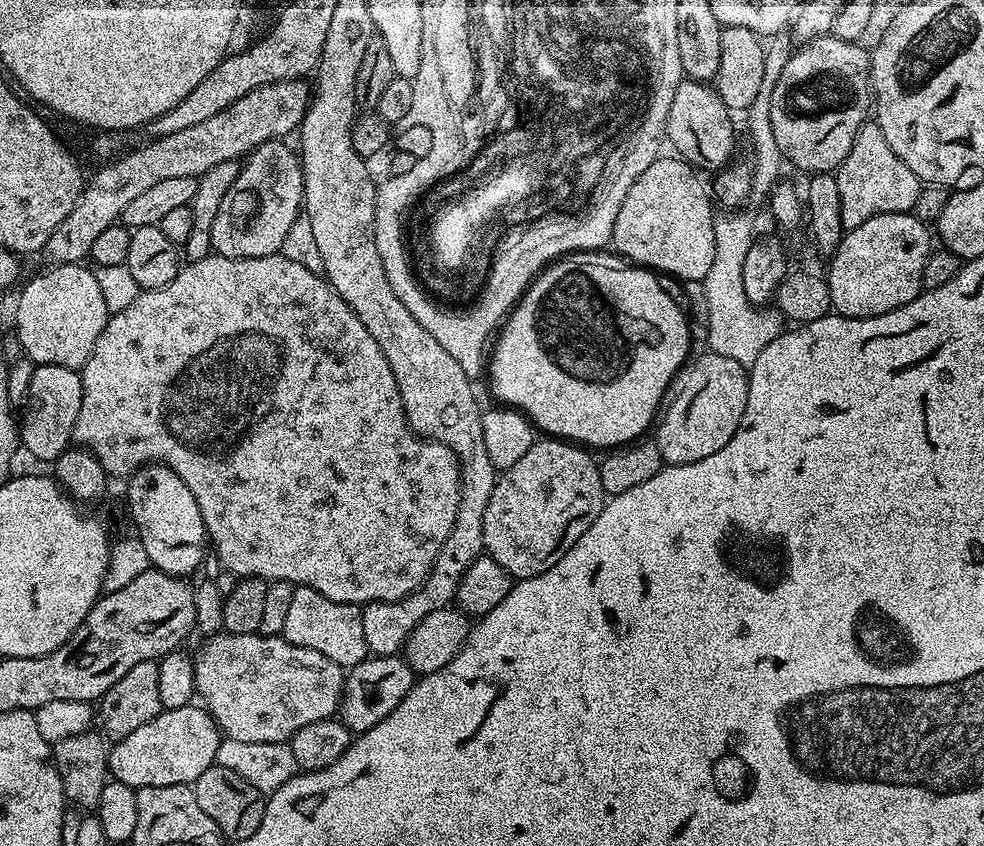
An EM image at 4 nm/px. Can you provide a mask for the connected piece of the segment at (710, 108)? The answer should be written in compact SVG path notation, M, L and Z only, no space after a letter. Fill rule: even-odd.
M684 78L675 91L674 102L670 106L669 122L666 125L666 140L676 147L675 155L688 161L693 168L719 170L733 159L732 151L736 148L736 132L732 129L733 113L722 102L711 83Z

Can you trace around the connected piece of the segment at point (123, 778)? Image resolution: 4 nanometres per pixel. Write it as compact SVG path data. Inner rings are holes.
M199 703L178 706L178 710L165 708L153 720L138 726L134 734L126 734L126 738L111 749L108 757L111 779L135 789L195 785L199 776L216 763L221 739L215 718Z

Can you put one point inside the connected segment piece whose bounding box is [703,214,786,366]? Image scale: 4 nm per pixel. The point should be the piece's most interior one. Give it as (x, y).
(738, 329)

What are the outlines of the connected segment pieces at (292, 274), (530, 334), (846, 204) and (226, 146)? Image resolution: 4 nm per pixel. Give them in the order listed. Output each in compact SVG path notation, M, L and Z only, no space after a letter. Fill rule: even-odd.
M209 254L201 260L185 263L181 267L180 273L166 286L141 291L140 295L134 298L134 302L130 302L130 306L126 306L126 310L109 315L102 334L98 334L98 342L94 342L94 350L90 354L90 358L84 363L80 372L80 381L82 382L82 410L78 412L78 422L74 422L73 441L79 447L87 448L88 451L93 452L100 459L104 471L112 478L116 478L116 476L127 478L145 465L151 464L164 464L170 470L174 470L174 474L178 474L178 478L182 478L182 482L186 482L186 486L190 486L190 494L194 494L194 498L198 502L198 510L202 510L204 530L211 547L212 544L216 547L214 555L219 567L223 571L225 568L226 571L233 572L233 577L255 578L265 582L285 580L293 586L318 590L326 598L343 604L363 606L370 602L394 602L403 596L410 595L415 588L422 586L422 582L428 577L438 558L438 550L442 550L442 542L446 542L446 538L450 538L450 530L454 526L454 518L458 514L458 502L460 501L460 461L444 444L439 444L436 440L426 440L423 436L417 436L412 431L412 427L408 425L408 419L404 417L404 407L398 390L398 382L394 378L394 370L390 370L390 362L386 362L386 354L382 354L378 342L374 342L374 338L370 338L370 330L366 330L366 326L362 326L358 314L354 314L354 310L350 310L350 306L332 289L331 284L320 272L306 270L306 266L302 266L298 262L290 262L290 258L286 258L283 254L263 256L262 258L238 258L237 260Z
M604 250L570 252L567 256L552 261L532 281L532 285L524 291L524 295L521 296L516 307L508 313L495 337L494 347L490 352L490 363L486 368L487 375L492 375L492 392L500 399L497 401L501 405L511 406L525 413L537 429L545 428L548 431L545 433L551 434L553 437L563 438L568 442L579 442L584 446L597 444L598 447L604 448L603 450L611 449L613 446L631 445L637 438L643 437L640 435L648 427L648 431L653 427L654 421L661 411L662 401L665 399L664 391L668 387L670 387L669 389L673 387L678 373L685 367L686 361L689 359L688 326L690 327L690 320L685 309L683 307L680 309L676 305L675 298L660 285L661 277L655 271L637 266L619 255L607 256L608 254Z
M866 122L858 130L854 138L854 146L850 146L850 154L841 162L835 173L838 182L838 198L842 202L842 226L845 230L862 226L870 218L878 214L894 214L895 212L912 212L918 202L922 182L890 150L890 142L886 142L886 134L874 122Z
M307 79L274 82L250 90L250 94L226 106L226 110L214 114L214 118L206 118L206 122L198 122L198 126L190 126L190 130L178 130L178 134L149 139L149 144L134 149L90 176L74 210L70 210L62 226L50 234L50 242L46 242L42 256L52 266L87 261L90 246L94 246L98 234L117 223L123 217L126 206L130 206L130 201L150 190L150 186L158 186L158 182L170 178L199 178L206 174L206 170L222 162L247 157L268 140L288 138L304 121L309 99L310 84Z

